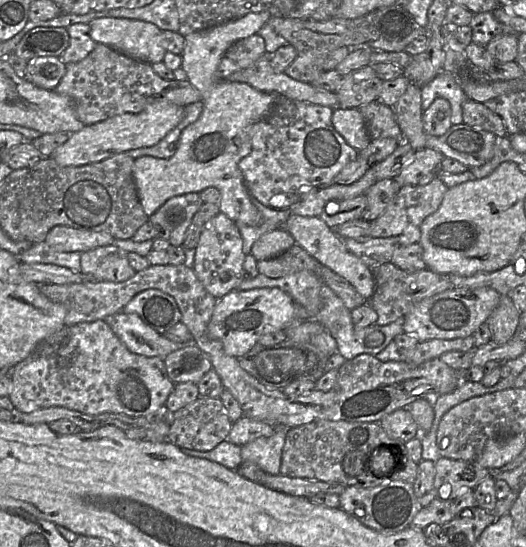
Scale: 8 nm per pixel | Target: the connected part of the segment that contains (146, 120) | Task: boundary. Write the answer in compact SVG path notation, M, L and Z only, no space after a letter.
M156 102L139 113L124 113L108 118L72 133L66 143L54 150L52 155L60 166L83 166L103 161L116 154L150 147L157 144L183 119L185 107L169 102Z

